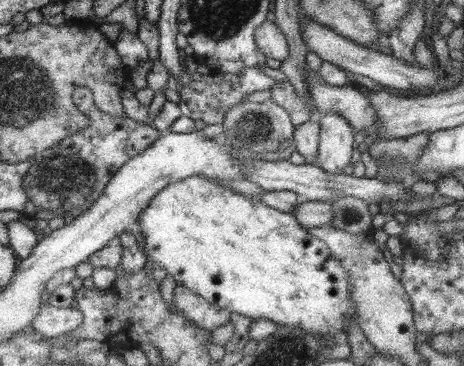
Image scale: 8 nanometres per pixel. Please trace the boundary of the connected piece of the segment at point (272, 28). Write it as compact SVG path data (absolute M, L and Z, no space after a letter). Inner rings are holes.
M269 20L255 29L255 43L267 57L282 61L290 57L290 41L276 22Z

